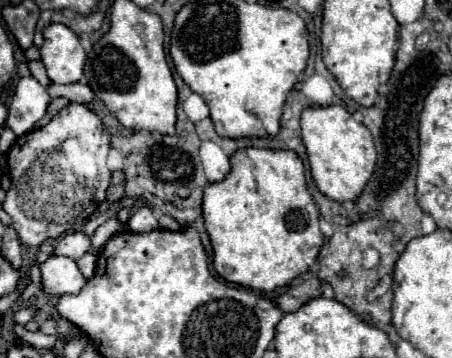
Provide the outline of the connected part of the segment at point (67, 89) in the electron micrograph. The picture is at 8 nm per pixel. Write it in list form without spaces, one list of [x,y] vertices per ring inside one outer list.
[[[76,82],[76,84],[50,84],[48,94],[52,98],[64,96],[70,102],[82,102],[82,104],[88,104],[94,98],[94,92],[90,90],[90,86],[82,84],[82,82]]]

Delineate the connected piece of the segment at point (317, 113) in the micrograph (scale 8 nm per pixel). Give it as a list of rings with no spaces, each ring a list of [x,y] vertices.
[[[338,104],[304,108],[300,128],[310,162],[310,172],[318,190],[336,202],[356,200],[356,196],[364,190],[368,178],[372,176],[376,164],[376,150],[370,130],[364,124],[356,122],[350,112]]]

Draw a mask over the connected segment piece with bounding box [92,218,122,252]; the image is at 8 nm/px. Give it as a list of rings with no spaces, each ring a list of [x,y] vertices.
[[[116,218],[108,220],[106,224],[102,224],[102,226],[94,232],[94,236],[92,236],[92,248],[94,248],[94,252],[100,252],[102,246],[108,242],[108,238],[114,236],[116,232],[120,232],[120,230],[122,230],[122,224],[120,224]]]

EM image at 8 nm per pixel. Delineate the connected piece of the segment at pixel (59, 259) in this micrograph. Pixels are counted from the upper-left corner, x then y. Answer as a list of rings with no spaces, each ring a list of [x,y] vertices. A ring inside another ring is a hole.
[[[50,256],[46,262],[38,264],[42,276],[42,290],[50,296],[76,294],[86,284],[76,262],[66,256]]]

